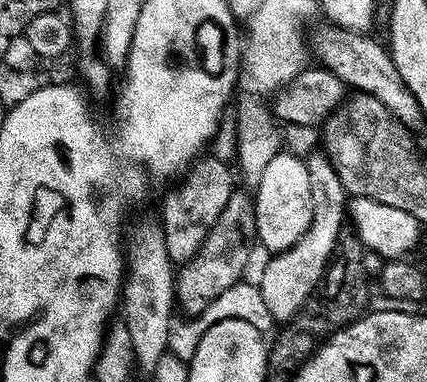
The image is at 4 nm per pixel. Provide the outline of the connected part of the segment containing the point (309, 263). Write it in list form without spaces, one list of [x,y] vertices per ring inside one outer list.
[[[323,153],[307,156],[306,162],[312,186],[312,224],[293,247],[275,252],[258,278],[262,301],[266,301],[266,309],[270,309],[276,321],[291,321],[312,296],[331,260],[332,250],[342,230],[340,222],[346,219],[346,192],[336,167]]]

